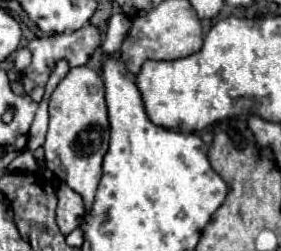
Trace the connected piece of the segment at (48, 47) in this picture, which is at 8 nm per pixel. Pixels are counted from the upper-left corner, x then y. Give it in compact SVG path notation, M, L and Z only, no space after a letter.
M91 23L83 25L81 29L77 31L67 31L67 33L57 33L57 35L51 35L51 37L35 37L27 43L27 47L31 49L33 53L33 61L31 65L21 73L21 79L23 79L23 85L25 85L25 91L31 99L35 101L41 101L43 97L43 91L45 91L45 83L55 67L55 63L59 59L65 59L69 63L69 67L79 67L79 65L85 65L91 55L95 53L95 49L101 45L101 35L99 35L99 29Z

